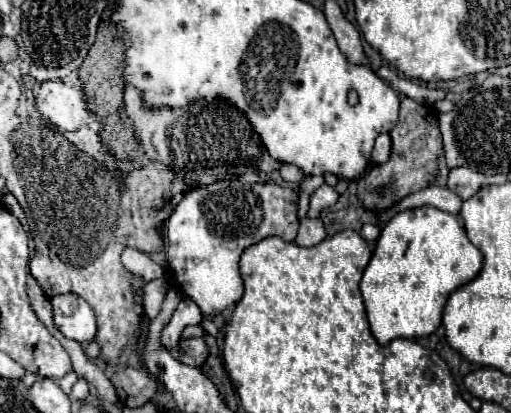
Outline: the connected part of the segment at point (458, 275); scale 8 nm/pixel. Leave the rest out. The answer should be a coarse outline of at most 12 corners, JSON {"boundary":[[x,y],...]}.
{"boundary":[[397,213],[361,279],[381,345],[481,271],[457,215]]}

